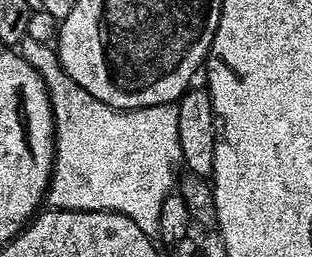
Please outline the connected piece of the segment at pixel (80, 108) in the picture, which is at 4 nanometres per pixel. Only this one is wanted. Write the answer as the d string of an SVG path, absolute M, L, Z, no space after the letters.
M26 37L18 44L18 53L42 77L52 106L54 150L47 206L58 211L117 211L130 217L130 221L134 221L142 233L159 236L158 213L162 213L162 201L173 194L172 182L176 179L176 170L182 167L176 103L120 111L117 107L98 101L98 97L90 97L90 93L86 93L78 81L68 79L64 83L56 83L64 75L60 58L49 44L47 47L42 40L32 38Z

